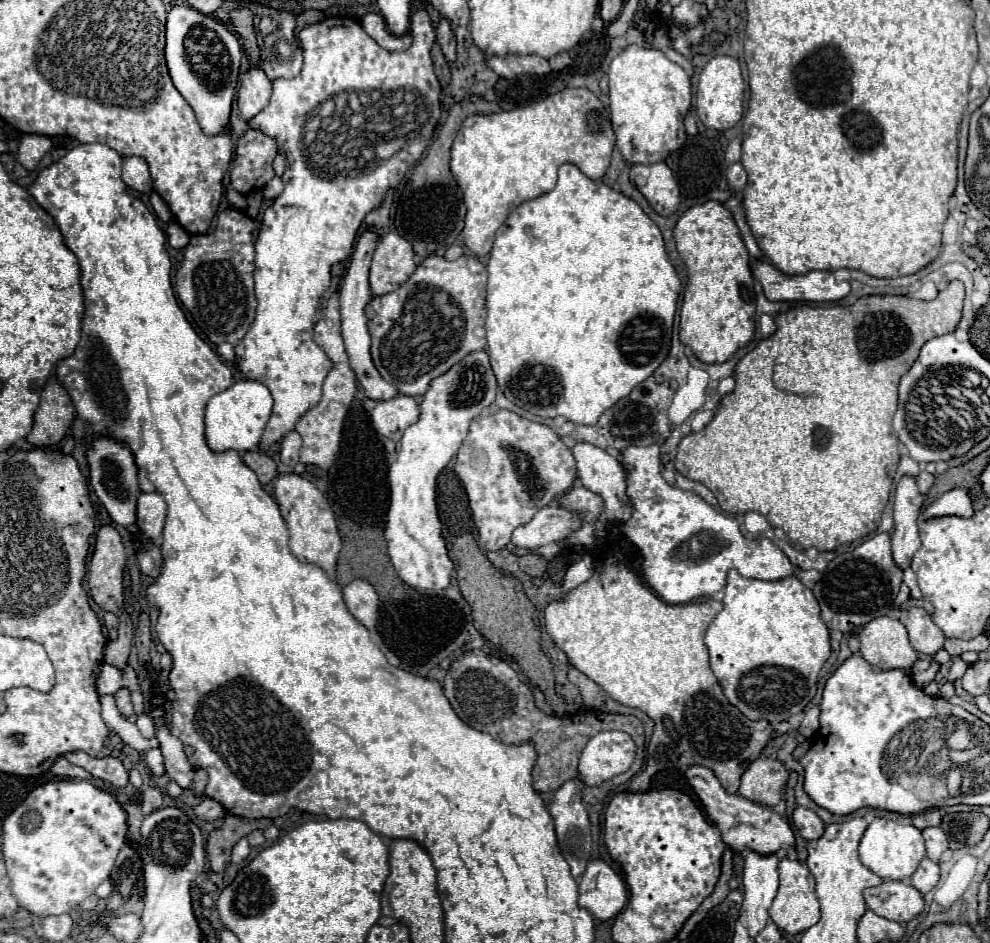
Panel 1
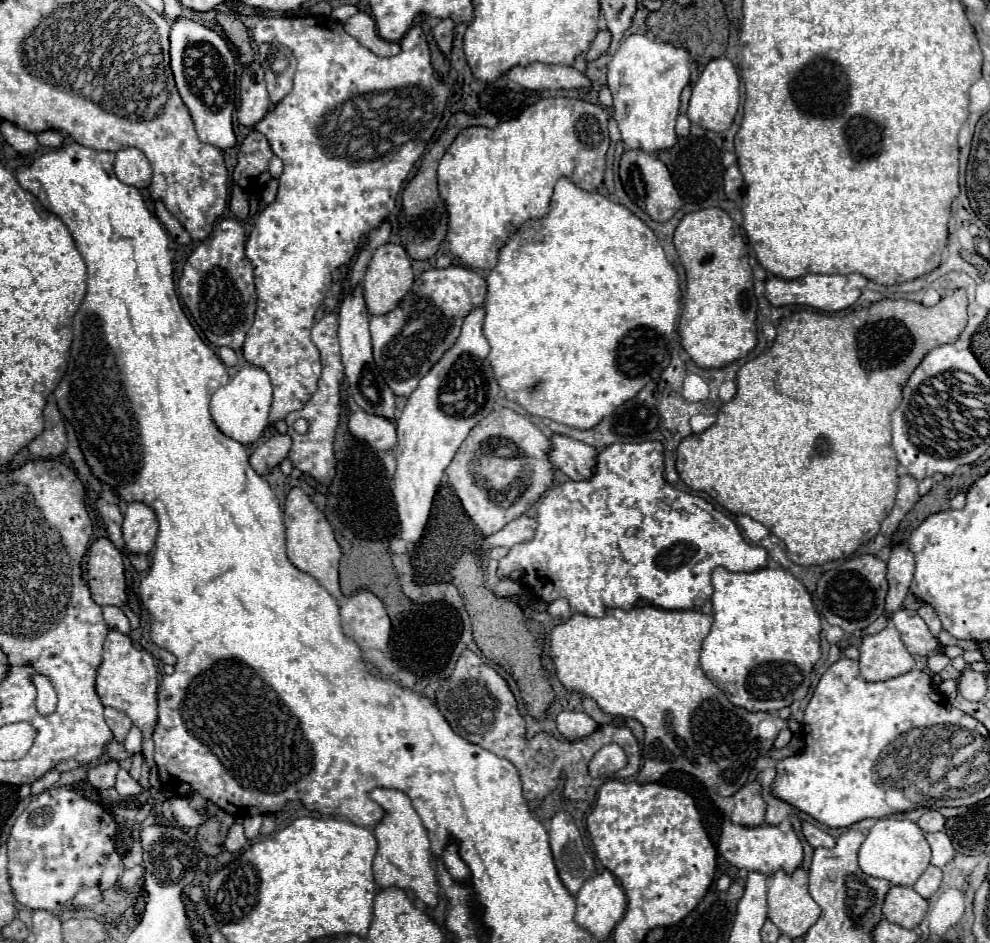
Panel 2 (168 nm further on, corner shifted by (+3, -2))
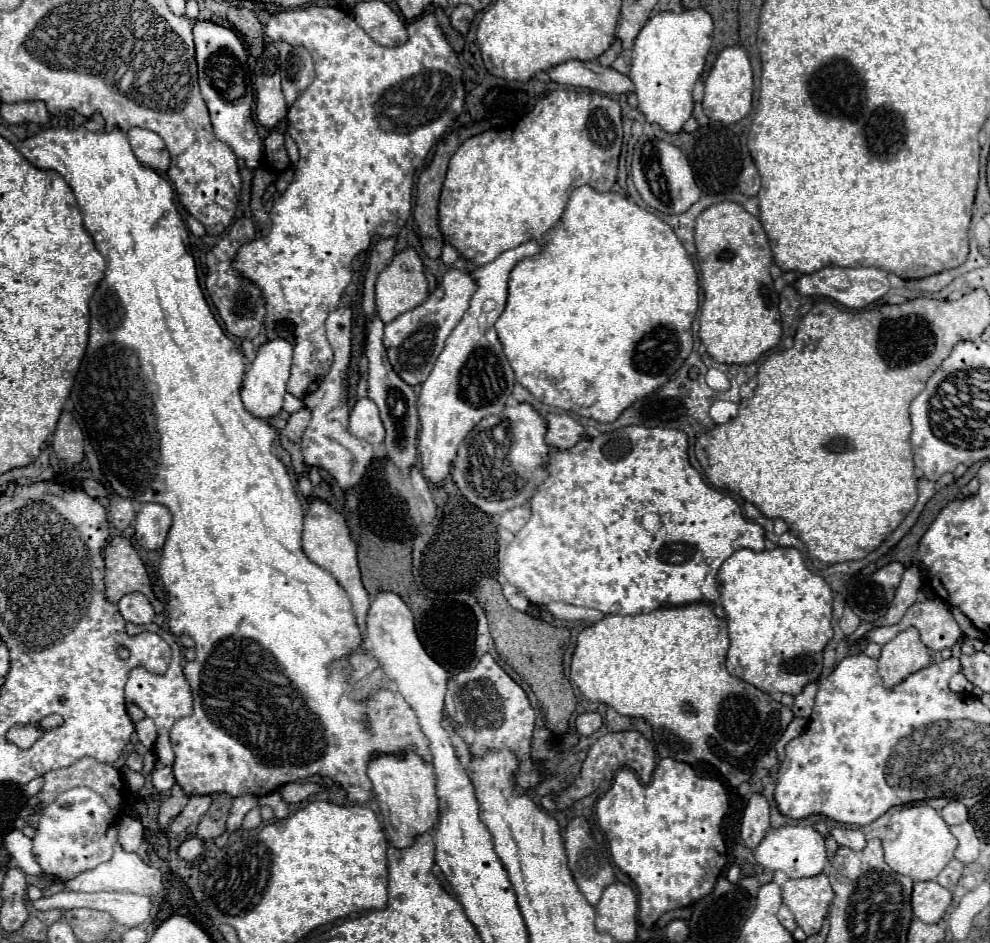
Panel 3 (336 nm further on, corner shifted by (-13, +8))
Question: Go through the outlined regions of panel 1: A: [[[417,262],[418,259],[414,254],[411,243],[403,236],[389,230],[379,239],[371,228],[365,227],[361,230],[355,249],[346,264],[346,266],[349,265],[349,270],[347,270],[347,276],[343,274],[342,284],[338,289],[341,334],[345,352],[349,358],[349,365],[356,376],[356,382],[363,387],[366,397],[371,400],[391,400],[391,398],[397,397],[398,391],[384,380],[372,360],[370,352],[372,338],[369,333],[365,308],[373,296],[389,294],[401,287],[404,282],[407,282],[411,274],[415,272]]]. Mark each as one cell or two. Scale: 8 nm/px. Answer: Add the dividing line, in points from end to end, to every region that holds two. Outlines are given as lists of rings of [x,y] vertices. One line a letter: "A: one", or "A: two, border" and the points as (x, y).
A: two, border (379, 239), (372, 252), (369, 265), (368, 284), (373, 295)

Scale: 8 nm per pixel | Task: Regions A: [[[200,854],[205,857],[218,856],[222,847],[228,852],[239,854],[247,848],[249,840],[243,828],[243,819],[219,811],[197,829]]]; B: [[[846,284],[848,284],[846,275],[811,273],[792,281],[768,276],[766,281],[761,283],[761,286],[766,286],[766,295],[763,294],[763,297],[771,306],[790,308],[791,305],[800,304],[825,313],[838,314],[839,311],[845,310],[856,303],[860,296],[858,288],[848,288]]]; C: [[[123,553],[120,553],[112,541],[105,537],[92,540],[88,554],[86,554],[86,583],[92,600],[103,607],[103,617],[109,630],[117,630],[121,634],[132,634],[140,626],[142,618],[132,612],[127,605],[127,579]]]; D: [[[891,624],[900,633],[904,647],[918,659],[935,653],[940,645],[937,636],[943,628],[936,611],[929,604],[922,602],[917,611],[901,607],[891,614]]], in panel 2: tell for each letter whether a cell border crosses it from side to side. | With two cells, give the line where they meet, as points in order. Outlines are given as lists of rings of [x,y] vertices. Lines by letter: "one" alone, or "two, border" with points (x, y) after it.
A: two, border (237, 817), (225, 835), (223, 846)
B: one
C: two, border (103, 607), (106, 605), (116, 605), (119, 607), (127, 617), (132, 631)
D: two, border (917, 611), (916, 613), (936, 637)

